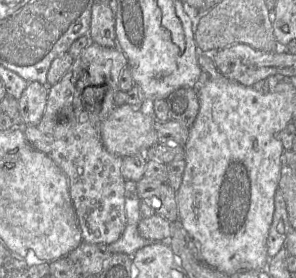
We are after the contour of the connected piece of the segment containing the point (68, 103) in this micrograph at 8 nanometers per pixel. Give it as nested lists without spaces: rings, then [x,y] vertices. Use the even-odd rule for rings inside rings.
[[[91,42],[73,61],[68,71],[54,85],[48,86],[46,107],[37,125],[23,126],[27,141],[37,150],[46,154],[65,174],[71,200],[76,212],[77,222],[83,242],[109,245],[117,241],[126,226],[125,182],[121,174],[122,158],[109,153],[104,147],[100,127],[115,108],[114,96],[119,90],[119,78],[128,60],[118,47],[104,47]],[[89,85],[105,85],[106,92],[99,104],[88,105],[82,98],[82,91]]]

